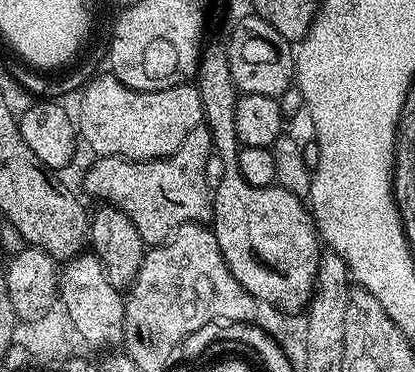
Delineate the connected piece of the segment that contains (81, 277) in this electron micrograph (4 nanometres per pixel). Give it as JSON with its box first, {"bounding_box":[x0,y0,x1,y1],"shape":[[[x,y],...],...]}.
{"bounding_box":[60,255,126,349],"shape":[[[79,255],[73,258],[61,270],[60,290],[68,318],[72,319],[87,346],[95,345],[98,349],[106,349],[109,345],[123,344],[122,320],[126,303],[120,290],[108,283],[104,267],[98,262],[97,257]]]}

